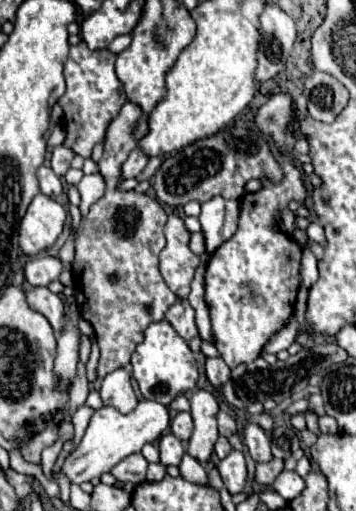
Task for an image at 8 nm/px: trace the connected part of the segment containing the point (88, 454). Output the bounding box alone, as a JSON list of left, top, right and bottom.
[62,401,170,485]

